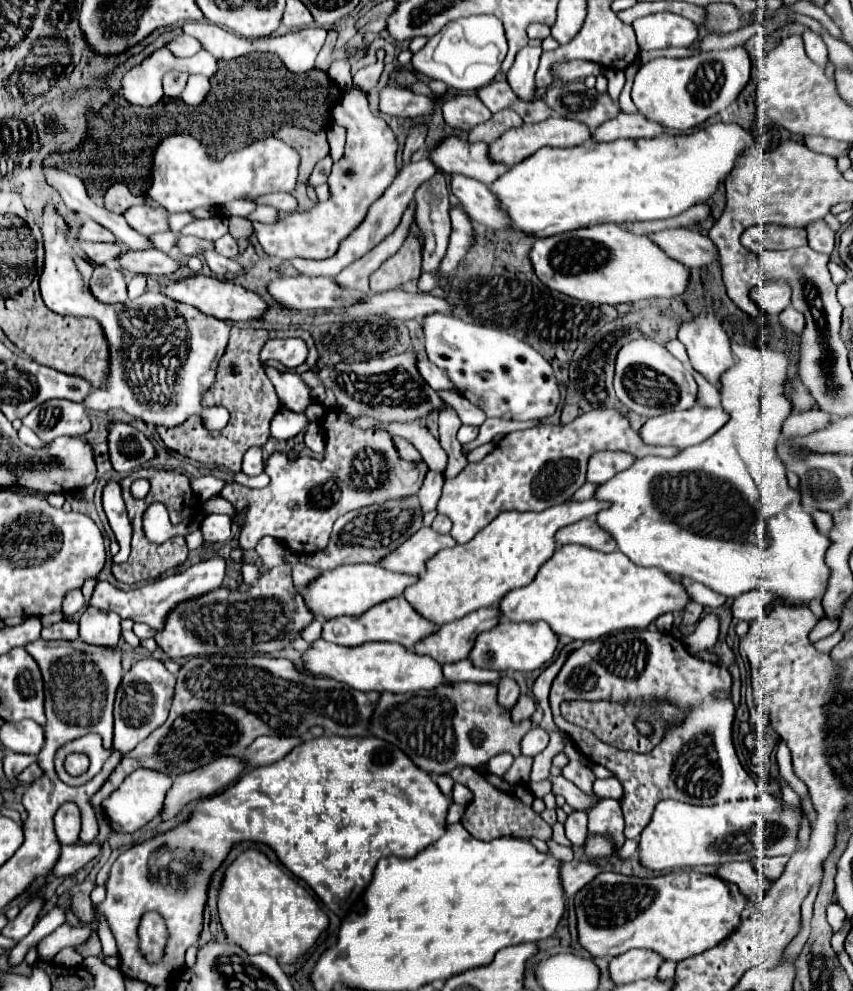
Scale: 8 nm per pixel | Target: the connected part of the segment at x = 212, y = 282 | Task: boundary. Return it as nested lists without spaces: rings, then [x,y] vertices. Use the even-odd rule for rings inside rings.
[[[194,275],[194,277],[188,277],[188,279],[178,279],[174,285],[166,287],[162,293],[176,299],[176,301],[190,303],[206,315],[214,315],[218,319],[234,321],[234,323],[244,323],[244,321],[258,319],[268,311],[268,303],[262,295],[244,289],[242,285],[238,285],[234,281],[220,281],[216,277],[206,277],[206,275]]]

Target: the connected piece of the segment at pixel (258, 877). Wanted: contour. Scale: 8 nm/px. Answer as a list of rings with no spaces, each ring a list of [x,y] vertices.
[[[254,849],[242,853],[226,869],[218,897],[218,913],[230,941],[240,945],[246,953],[266,953],[282,965],[292,965],[302,959],[330,925],[328,915],[320,909],[316,899],[276,863]]]

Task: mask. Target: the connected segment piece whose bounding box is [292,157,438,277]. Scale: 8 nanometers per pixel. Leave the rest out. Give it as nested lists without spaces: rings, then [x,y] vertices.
[[[424,157],[424,159],[418,161],[418,163],[404,165],[404,167],[398,171],[394,183],[384,191],[384,195],[382,195],[380,199],[376,199],[376,201],[370,205],[370,211],[368,211],[366,219],[364,219],[364,221],[362,221],[362,223],[360,223],[360,225],[358,225],[358,227],[356,227],[344,241],[342,241],[342,245],[340,245],[340,249],[338,249],[336,255],[332,255],[332,257],[326,259],[326,261],[292,259],[292,265],[294,265],[302,275],[336,277],[346,265],[350,265],[354,259],[358,259],[358,257],[362,257],[364,253],[368,253],[376,243],[380,243],[386,235],[390,235],[390,233],[398,227],[398,223],[400,223],[400,219],[402,219],[402,213],[406,211],[408,203],[414,199],[414,191],[416,191],[424,181],[428,181],[436,171],[438,171],[438,167],[432,163],[430,157]]]

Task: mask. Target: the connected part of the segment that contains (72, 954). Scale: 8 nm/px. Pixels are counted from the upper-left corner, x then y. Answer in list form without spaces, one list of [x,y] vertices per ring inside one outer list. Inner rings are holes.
[[[73,948],[62,949],[62,951],[60,951],[54,959],[54,963],[56,965],[66,967],[80,966],[82,962],[83,957]]]

